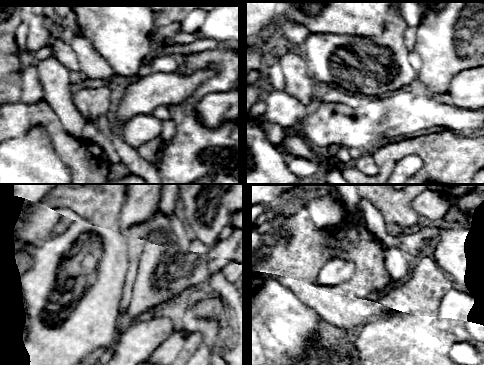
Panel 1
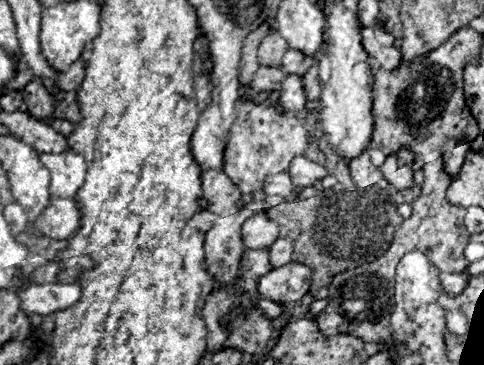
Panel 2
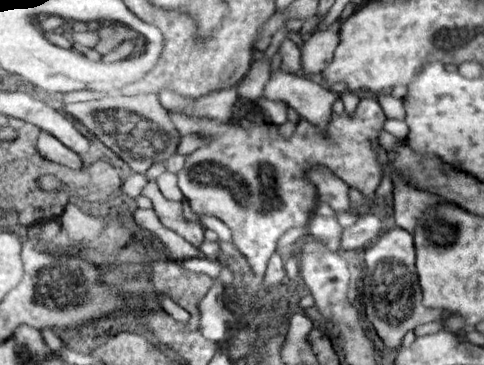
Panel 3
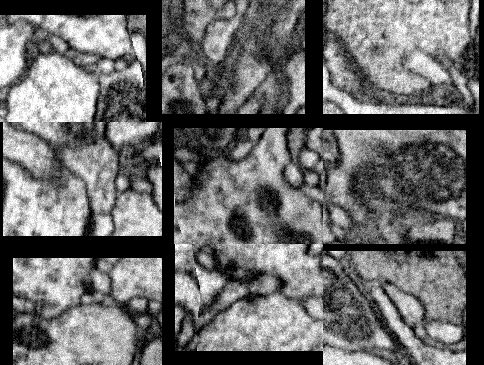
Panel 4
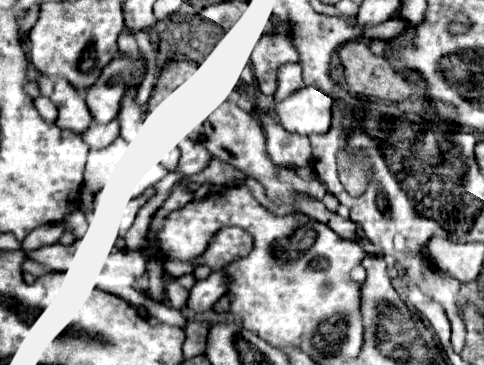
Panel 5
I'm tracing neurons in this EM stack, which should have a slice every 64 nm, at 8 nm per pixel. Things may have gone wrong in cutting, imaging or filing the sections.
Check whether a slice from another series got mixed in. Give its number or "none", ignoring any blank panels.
2

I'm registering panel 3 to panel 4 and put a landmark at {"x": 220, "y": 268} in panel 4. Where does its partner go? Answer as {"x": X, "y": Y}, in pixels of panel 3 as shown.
{"x": 267, "y": 104}

